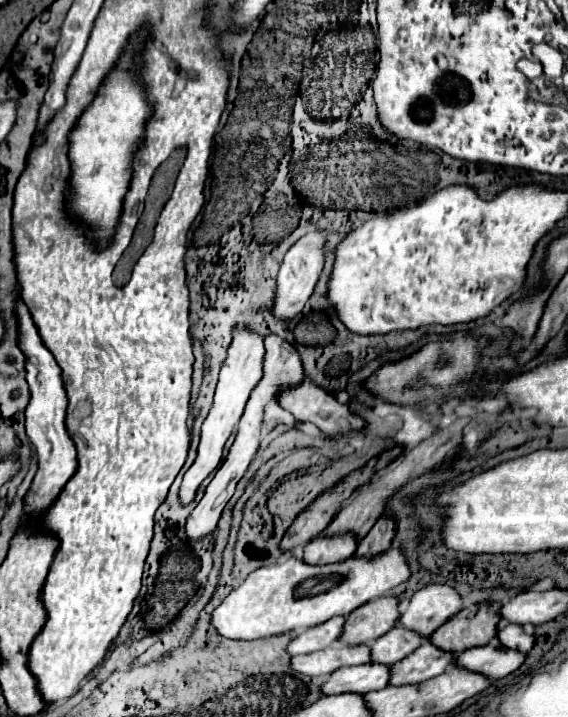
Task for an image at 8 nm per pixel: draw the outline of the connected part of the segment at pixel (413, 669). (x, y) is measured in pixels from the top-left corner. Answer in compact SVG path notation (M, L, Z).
M426 642L390 668L390 684L402 686L426 682L450 668L454 664L454 658L458 658L458 654L442 654L442 650L436 650L436 646L430 646L430 642Z

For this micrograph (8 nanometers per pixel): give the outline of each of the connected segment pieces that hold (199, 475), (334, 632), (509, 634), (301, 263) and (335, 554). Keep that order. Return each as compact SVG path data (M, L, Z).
M238 326L234 330L234 334L236 334L236 338L234 338L234 342L228 350L228 358L224 360L222 370L220 370L220 380L218 380L218 386L216 386L214 406L212 406L208 418L202 424L202 438L200 438L200 446L198 446L198 456L196 456L194 464L190 466L190 470L184 474L184 480L182 480L182 486L180 486L182 504L188 504L194 498L202 480L218 466L218 462L222 458L224 442L228 440L228 436L234 432L236 424L240 422L244 406L248 402L248 396L250 396L252 388L258 384L258 380L262 378L262 356L264 356L262 338L258 334L242 328L242 326Z
M338 616L338 618L330 618L330 622L324 622L320 626L304 630L296 640L290 642L288 652L292 656L296 656L296 654L310 654L310 652L328 648L330 644L334 644L342 636L344 622L346 620L342 616Z
M512 622L506 624L504 628L500 628L496 638L502 642L502 646L522 650L522 652L530 652L534 648L534 644L536 644L534 634L526 634L522 626L514 626Z
M310 232L304 238L300 238L284 256L284 262L280 266L278 278L276 278L276 298L274 298L274 306L272 306L272 314L276 320L280 322L288 322L292 320L306 304L306 300L310 298L314 284L318 282L320 270L324 266L324 258L322 258L322 244L324 244L324 234L320 232Z
M348 530L342 534L328 536L326 532L304 546L304 562L308 564L328 564L340 562L356 552L358 538L356 532Z

